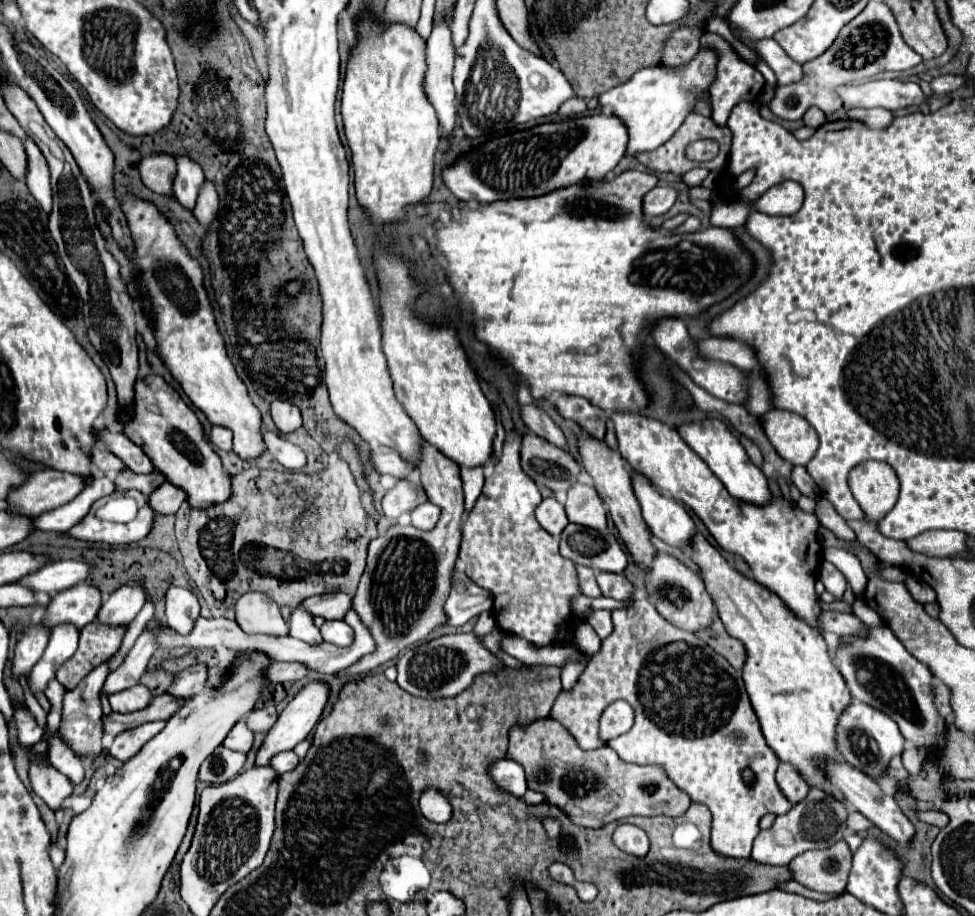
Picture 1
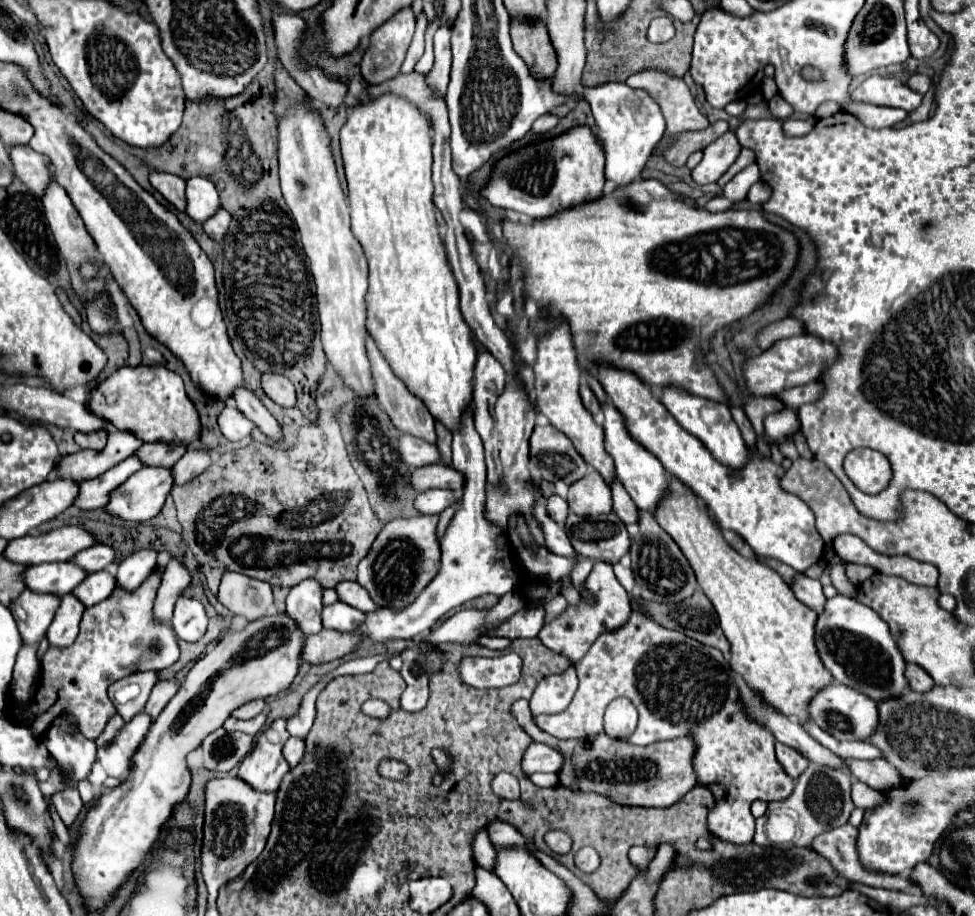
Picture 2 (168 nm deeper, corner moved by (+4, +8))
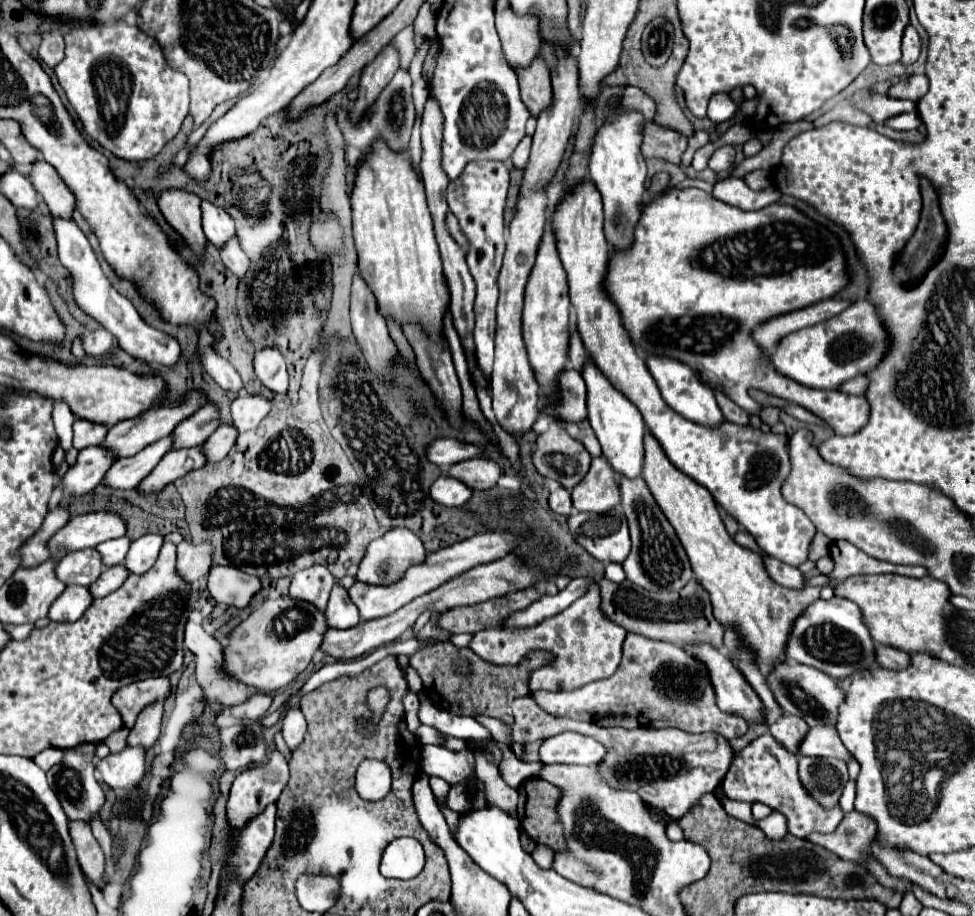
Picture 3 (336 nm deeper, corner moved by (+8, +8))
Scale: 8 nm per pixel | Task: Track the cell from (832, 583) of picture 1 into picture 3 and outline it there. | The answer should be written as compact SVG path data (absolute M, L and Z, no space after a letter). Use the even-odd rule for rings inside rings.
M846 598L832 600L816 600L812 602L792 624L784 654L792 662L810 664L832 678L844 678L848 674L860 672L872 664L874 660L874 642L866 624L862 624L860 610L854 602Z

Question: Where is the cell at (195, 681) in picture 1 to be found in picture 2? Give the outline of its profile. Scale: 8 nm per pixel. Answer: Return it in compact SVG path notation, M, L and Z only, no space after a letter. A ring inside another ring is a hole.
M158 680L156 686L154 686L154 690L152 690L152 694L150 694L150 700L148 700L144 712L148 712L152 718L156 718L164 710L164 706L168 704L168 700L174 698L174 694L178 692L178 688L180 688L180 682Z

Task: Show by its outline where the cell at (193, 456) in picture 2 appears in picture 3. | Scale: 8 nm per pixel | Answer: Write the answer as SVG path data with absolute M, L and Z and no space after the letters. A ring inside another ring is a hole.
M222 424L208 440L206 444L202 444L202 448L206 448L206 458L208 462L218 462L222 460L230 448L236 444L238 438L238 428L234 424Z

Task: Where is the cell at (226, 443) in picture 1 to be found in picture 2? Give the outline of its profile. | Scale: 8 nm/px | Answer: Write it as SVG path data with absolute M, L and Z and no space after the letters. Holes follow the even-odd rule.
M228 404L222 410L222 414L218 416L218 426L220 426L220 432L226 436L226 440L230 442L238 442L246 438L254 428L254 424L250 424L250 420L246 420L234 404Z

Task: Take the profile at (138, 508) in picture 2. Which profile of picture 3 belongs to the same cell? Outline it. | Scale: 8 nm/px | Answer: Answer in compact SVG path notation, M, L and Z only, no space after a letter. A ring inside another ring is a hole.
M202 446L172 450L160 460L160 464L150 472L150 476L146 476L142 484L138 484L138 490L158 493L166 484L174 482L178 476L184 476L190 470L202 468L206 462L208 460L202 452Z

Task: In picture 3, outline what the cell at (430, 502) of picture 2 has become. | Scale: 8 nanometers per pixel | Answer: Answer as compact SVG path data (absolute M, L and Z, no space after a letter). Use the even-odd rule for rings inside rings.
M444 474L430 488L430 496L434 498L434 502L438 502L442 506L462 506L470 500L472 492L474 490L468 488L458 478L444 476Z

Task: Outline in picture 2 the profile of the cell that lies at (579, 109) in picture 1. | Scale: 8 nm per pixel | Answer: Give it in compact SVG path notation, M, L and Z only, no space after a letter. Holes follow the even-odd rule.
M544 114L544 116L540 116L536 122L534 122L534 126L532 126L532 130L534 130L534 134L536 136L546 136L556 124L558 124L558 116L556 114Z

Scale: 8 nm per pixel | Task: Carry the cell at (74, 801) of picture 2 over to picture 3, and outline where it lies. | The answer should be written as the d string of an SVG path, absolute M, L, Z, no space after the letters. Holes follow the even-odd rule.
M70 822L70 836L74 836L78 862L82 866L82 872L86 874L86 878L98 890L102 890L106 886L106 882L104 882L104 876L106 876L106 856L104 856L100 844L96 842L96 838L92 836L90 826Z

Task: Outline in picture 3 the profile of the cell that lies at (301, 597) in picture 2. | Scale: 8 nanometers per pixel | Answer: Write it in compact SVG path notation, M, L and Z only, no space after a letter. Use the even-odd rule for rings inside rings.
M310 566L294 574L290 584L290 596L300 600L310 600L312 604L318 604L318 608L324 610L334 584L336 578L330 574L328 568Z

